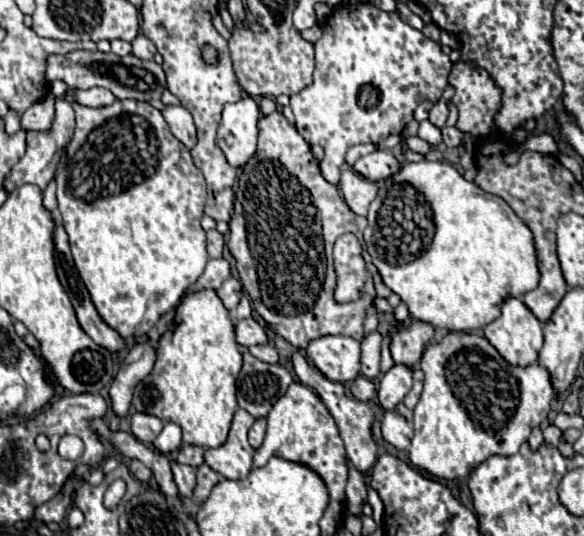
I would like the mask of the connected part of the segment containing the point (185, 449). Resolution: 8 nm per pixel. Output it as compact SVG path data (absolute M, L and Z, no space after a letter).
M181 446L177 450L177 456L175 460L179 464L187 464L191 468L199 468L201 464L205 464L205 450L197 448L197 446Z

